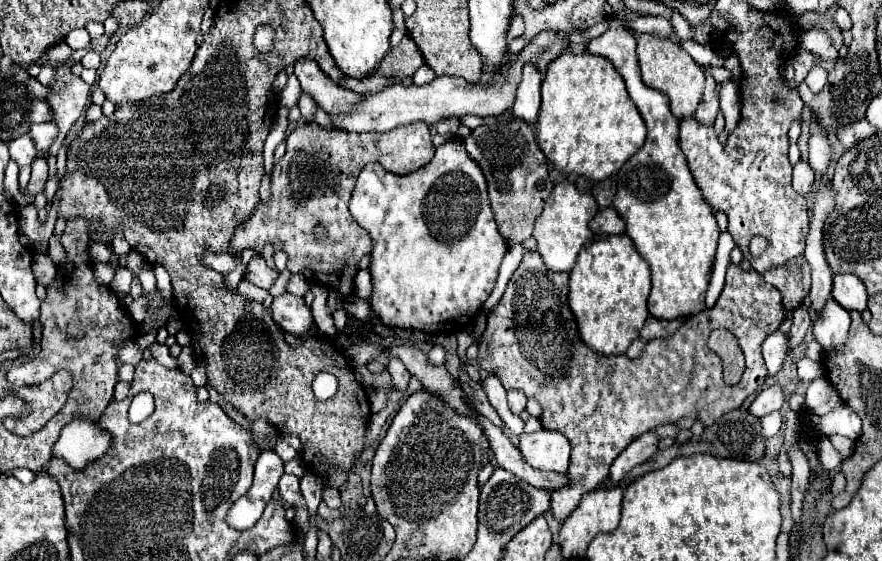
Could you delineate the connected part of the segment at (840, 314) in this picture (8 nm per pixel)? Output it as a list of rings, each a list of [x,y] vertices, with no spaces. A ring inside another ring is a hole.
[[[830,298],[822,314],[818,314],[816,324],[813,324],[813,335],[819,344],[822,344],[824,352],[830,354],[840,352],[844,348],[848,328],[850,328],[850,312]]]

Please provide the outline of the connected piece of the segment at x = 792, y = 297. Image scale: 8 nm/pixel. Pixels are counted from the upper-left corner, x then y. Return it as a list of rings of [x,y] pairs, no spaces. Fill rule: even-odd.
[[[804,256],[770,268],[762,276],[782,292],[782,304],[786,310],[794,310],[810,292],[810,264],[804,260]]]

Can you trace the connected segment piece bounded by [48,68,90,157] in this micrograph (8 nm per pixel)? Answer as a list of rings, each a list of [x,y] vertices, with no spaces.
[[[56,68],[56,82],[50,84],[48,104],[54,112],[54,122],[58,124],[60,134],[49,149],[50,155],[57,156],[60,144],[68,134],[70,126],[80,118],[82,110],[86,108],[88,94],[90,86],[80,76],[74,76],[70,68]]]

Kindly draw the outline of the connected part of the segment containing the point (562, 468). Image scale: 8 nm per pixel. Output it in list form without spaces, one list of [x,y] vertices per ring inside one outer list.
[[[540,430],[534,434],[520,434],[518,450],[522,458],[536,470],[566,472],[570,460],[570,442],[560,432]]]

